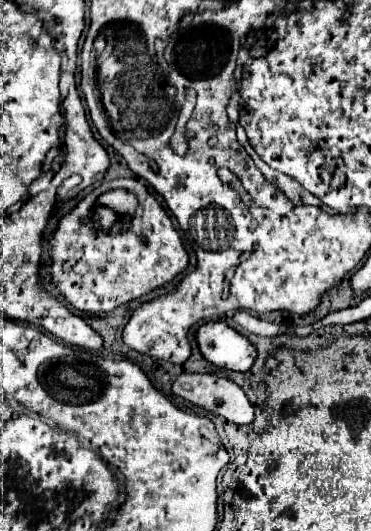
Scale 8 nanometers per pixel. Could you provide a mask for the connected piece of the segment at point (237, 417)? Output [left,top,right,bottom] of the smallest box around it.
[173,372,253,424]

